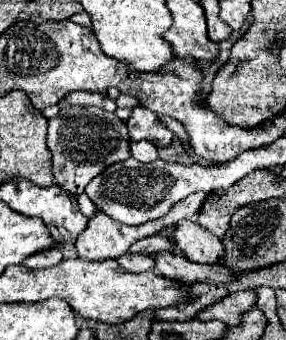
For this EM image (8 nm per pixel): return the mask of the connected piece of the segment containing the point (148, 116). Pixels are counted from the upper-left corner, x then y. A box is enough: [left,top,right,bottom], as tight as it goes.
[126,106,172,146]

